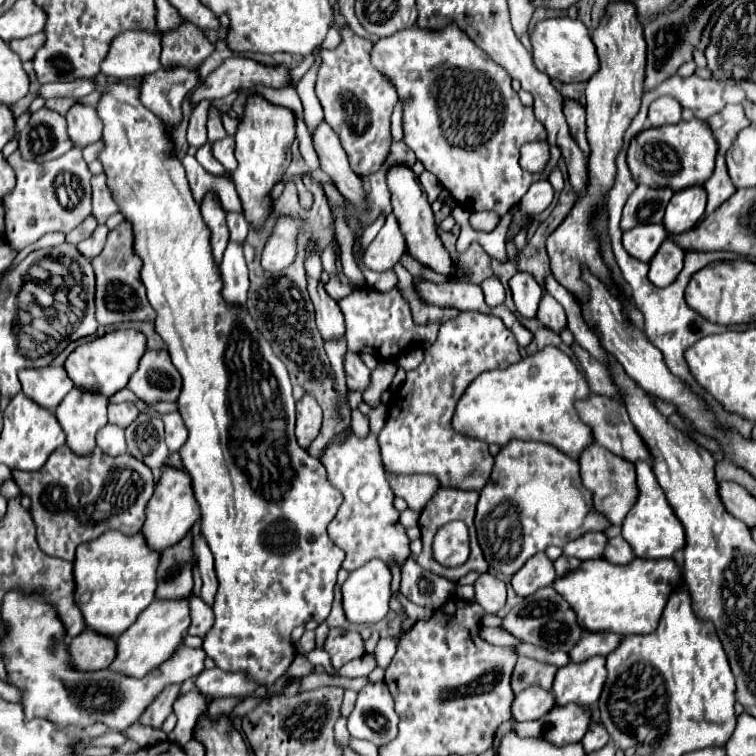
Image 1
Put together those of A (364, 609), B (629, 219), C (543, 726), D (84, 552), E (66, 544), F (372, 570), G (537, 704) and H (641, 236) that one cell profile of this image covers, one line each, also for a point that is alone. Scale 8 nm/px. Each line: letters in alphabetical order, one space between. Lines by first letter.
A F
B
C
D
E
G
H

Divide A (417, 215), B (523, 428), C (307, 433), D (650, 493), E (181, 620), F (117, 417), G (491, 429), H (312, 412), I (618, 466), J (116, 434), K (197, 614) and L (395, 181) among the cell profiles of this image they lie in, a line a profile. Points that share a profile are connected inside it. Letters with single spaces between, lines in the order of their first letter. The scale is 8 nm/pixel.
A L
B G
C H
D
E
F
I
J
K

